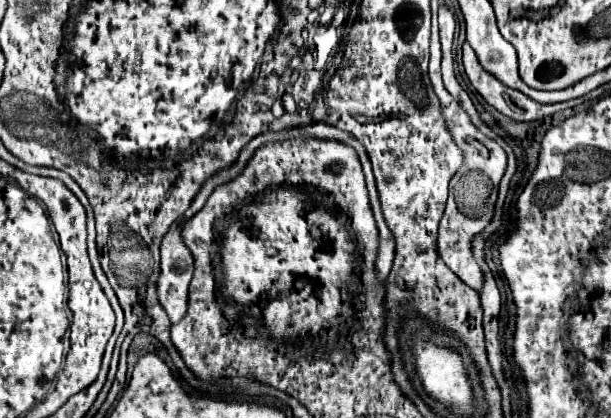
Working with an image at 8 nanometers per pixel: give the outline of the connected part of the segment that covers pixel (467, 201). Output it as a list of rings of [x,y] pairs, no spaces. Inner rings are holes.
[[[434,21],[432,23],[432,37],[430,37],[430,71],[428,71],[428,75],[430,75],[434,93],[440,101],[446,129],[452,133],[454,143],[464,151],[464,163],[456,171],[456,175],[450,179],[450,195],[448,195],[446,209],[444,209],[444,215],[440,219],[440,225],[438,225],[438,241],[436,243],[438,243],[438,255],[450,267],[450,271],[456,273],[468,287],[478,291],[484,281],[482,281],[480,267],[476,265],[476,261],[472,257],[470,237],[480,233],[494,215],[494,203],[498,197],[498,183],[506,171],[506,153],[496,141],[482,135],[470,123],[470,119],[464,113],[464,109],[460,107],[460,103],[454,101],[452,95],[444,89],[442,75],[440,75],[440,57],[442,57],[440,37],[438,37],[438,25]]]

